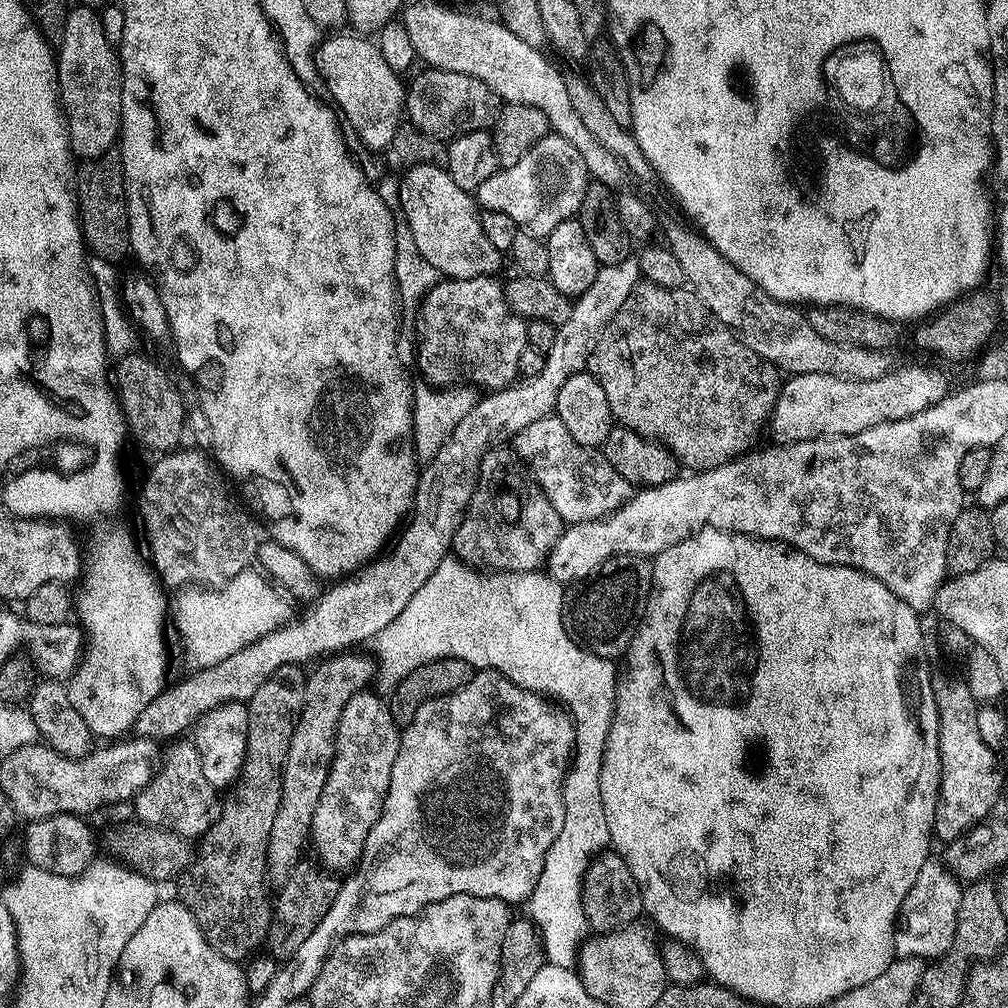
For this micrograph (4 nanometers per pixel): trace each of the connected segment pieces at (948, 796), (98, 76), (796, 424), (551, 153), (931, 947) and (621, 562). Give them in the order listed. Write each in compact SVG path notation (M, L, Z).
M960 680L939 681L934 687L934 698L938 706L940 729L938 744L940 746L940 797L934 818L934 836L937 841L947 842L965 836L971 828L984 823L993 815L996 803L1000 800L1000 768L996 765L997 753L989 749L978 732L978 705L970 694L967 683Z
M83 6L69 7L66 30L62 34L62 42L58 45L56 79L60 107L64 109L64 120L68 123L68 145L72 148L73 157L81 161L95 160L96 157L113 151L114 145L120 139L124 73L117 49L110 42L110 38L106 38L106 30L102 30L100 12L97 9Z
M900 368L870 382L834 378L830 374L789 375L780 385L780 393L770 417L773 441L781 445L801 444L833 436L853 436L882 422L910 418L949 395L948 380L932 368Z
M549 134L543 136L534 146L530 146L530 150L526 150L526 154L522 154L522 158L514 162L514 166L501 167L490 178L486 178L486 182L476 188L474 199L483 211L498 210L501 214L514 218L521 230L529 232L532 236L547 238L554 226L573 219L579 213L589 183L590 177L586 170L586 162L582 162L582 154L578 154L578 150L574 150L574 146L566 142L566 138Z
M929 858L918 870L918 882L906 896L896 925L896 956L921 962L935 962L948 955L956 941L961 883L939 859Z
M613 556L600 571L583 585L584 588L564 612L564 624L572 639L588 651L616 662L627 653L634 634L652 596L651 559L642 556Z

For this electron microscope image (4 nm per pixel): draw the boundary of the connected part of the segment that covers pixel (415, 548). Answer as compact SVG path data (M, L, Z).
M635 255L627 256L622 262L601 266L590 290L584 291L575 299L570 318L557 327L554 345L551 346L548 353L545 353L546 364L541 373L521 377L513 385L495 389L477 399L475 406L462 418L462 421L458 422L453 434L442 446L442 450L438 450L436 457L423 465L416 481L416 496L412 500L410 519L399 529L394 540L396 545L392 549L389 547L383 554L368 560L363 567L356 569L354 574L337 579L333 583L336 585L329 592L328 589L321 591L320 597L311 606L305 607L308 609L300 617L297 615L280 628L274 629L272 633L261 636L252 645L246 646L238 654L231 655L226 661L220 662L212 669L193 671L186 676L188 677L186 680L178 681L173 688L172 685L165 687L164 691L158 694L158 698L154 698L150 702L150 706L146 706L146 710L142 710L142 714L136 719L135 735L145 736L146 739L157 742L165 742L164 740L170 742L175 738L183 737L185 735L183 732L188 727L189 731L210 709L219 708L221 704L247 702L258 691L258 686L262 686L262 682L266 682L266 678L270 678L270 674L274 674L274 670L278 670L278 666L287 664L304 666L307 665L307 660L316 662L321 658L343 653L345 650L355 649L352 647L362 643L363 640L364 643L371 641L372 637L378 634L378 630L386 630L386 626L390 626L390 622L394 622L394 618L398 618L398 614L402 614L406 602L410 602L410 598L414 598L417 590L426 583L426 578L430 578L430 574L434 574L434 570L438 570L444 557L449 555L454 534L460 523L464 521L464 512L468 509L468 503L476 489L476 476L480 473L482 458L487 452L493 451L496 443L504 438L512 438L526 426L555 413L558 392L563 383L574 374L587 369L590 354L596 343L600 341L602 330L606 330L610 318L614 318L614 314L618 314L618 310L622 310L622 302L626 302L626 298L630 298L630 294L636 289L637 284L641 283L641 280L640 262Z

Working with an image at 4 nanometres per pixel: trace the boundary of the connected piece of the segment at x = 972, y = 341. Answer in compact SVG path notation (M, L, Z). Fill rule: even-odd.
M984 291L965 292L951 304L944 305L939 312L921 319L913 327L917 327L912 332L913 342L924 352L938 352L950 360L962 360L972 355L975 357L981 351L980 346L995 334L996 324L1001 323L997 297Z

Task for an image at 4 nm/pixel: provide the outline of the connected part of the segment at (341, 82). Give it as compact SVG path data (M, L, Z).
M340 34L329 35L332 36L329 40L328 37L321 39L314 53L316 69L327 95L332 95L331 103L343 119L344 116L348 119L349 126L366 147L387 149L402 123L402 113L406 108L405 81L400 81L403 79L386 66L386 58L382 58L379 47L373 41L372 44L368 41L371 39L360 34L336 35Z

